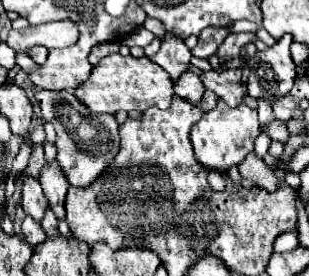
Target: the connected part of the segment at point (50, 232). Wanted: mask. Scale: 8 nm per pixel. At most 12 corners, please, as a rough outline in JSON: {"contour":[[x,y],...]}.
{"contour":[[48,209],[42,229],[48,237],[58,235],[58,219]]}

